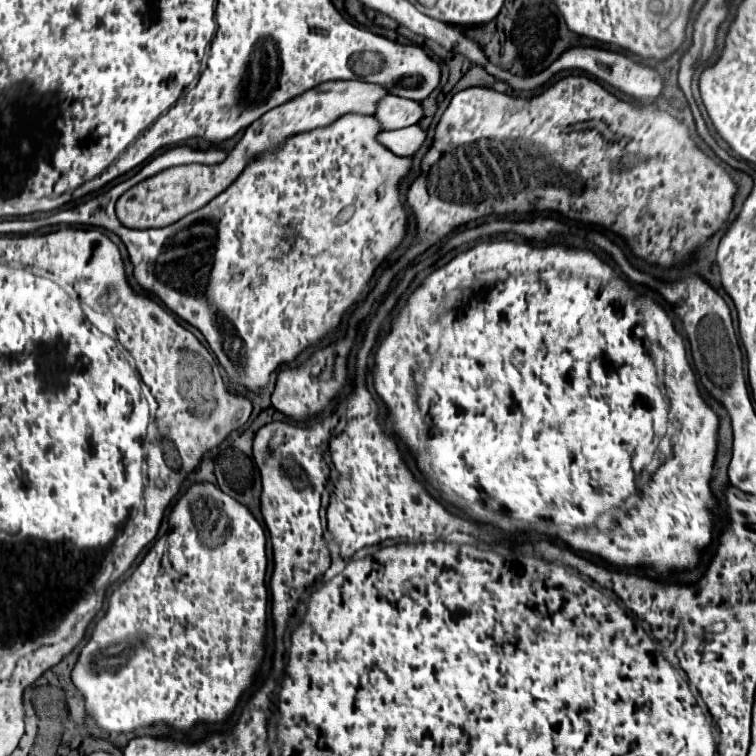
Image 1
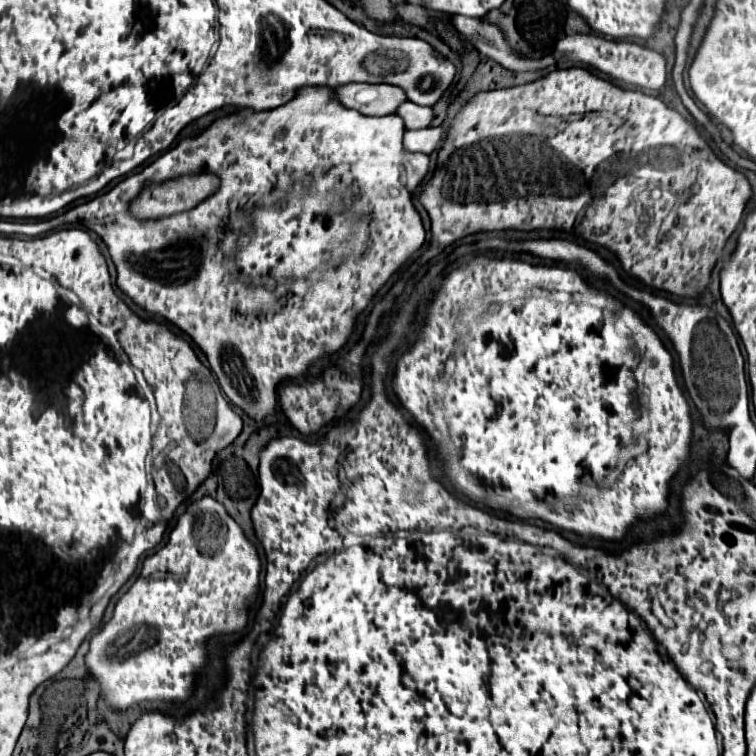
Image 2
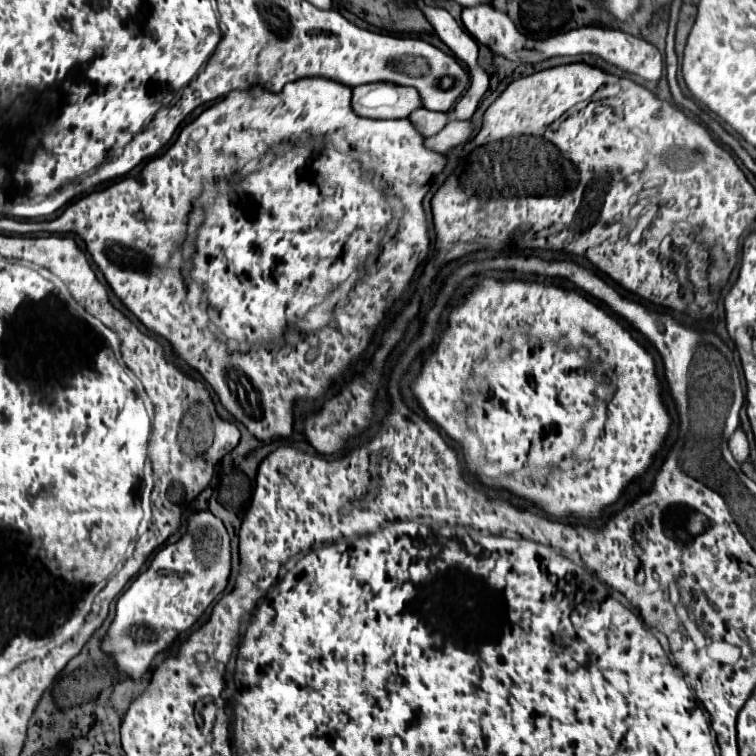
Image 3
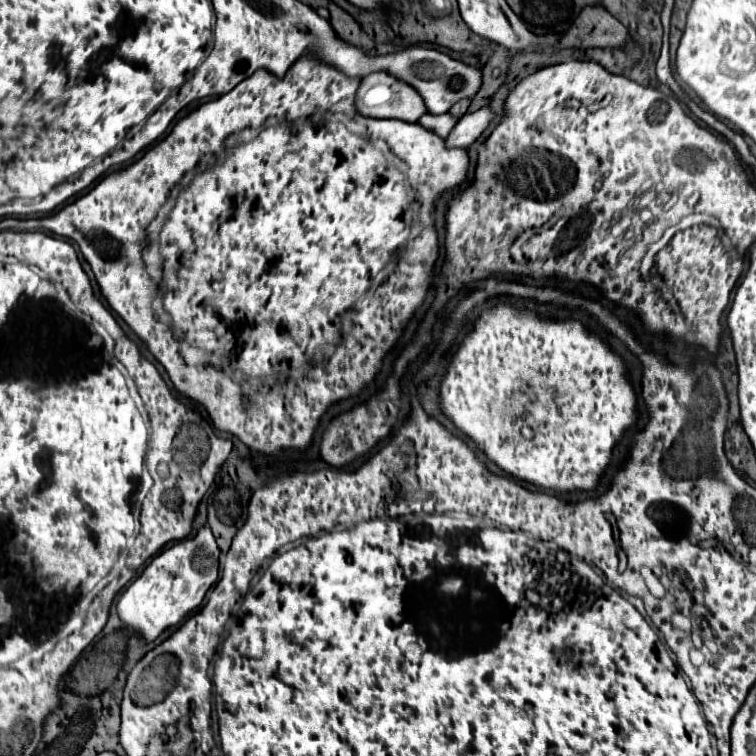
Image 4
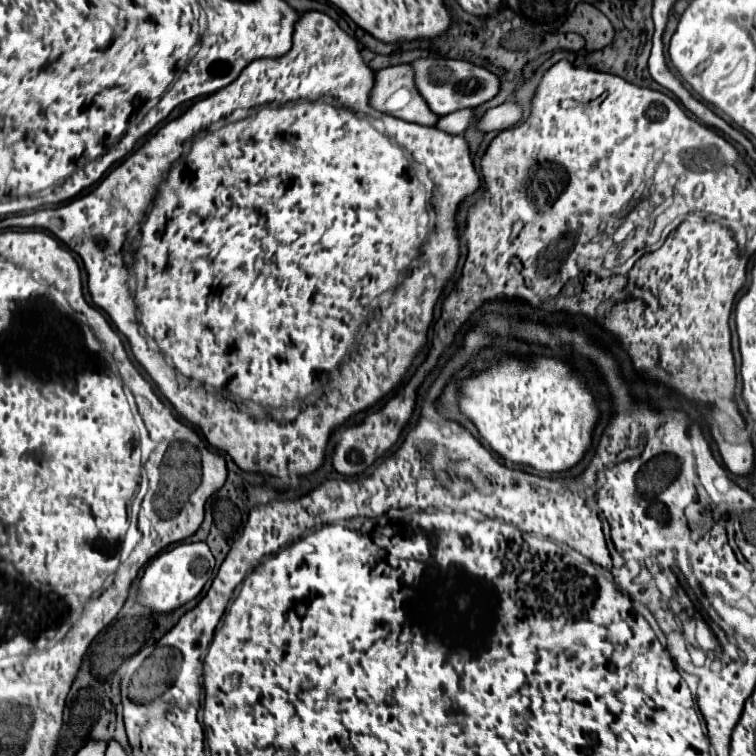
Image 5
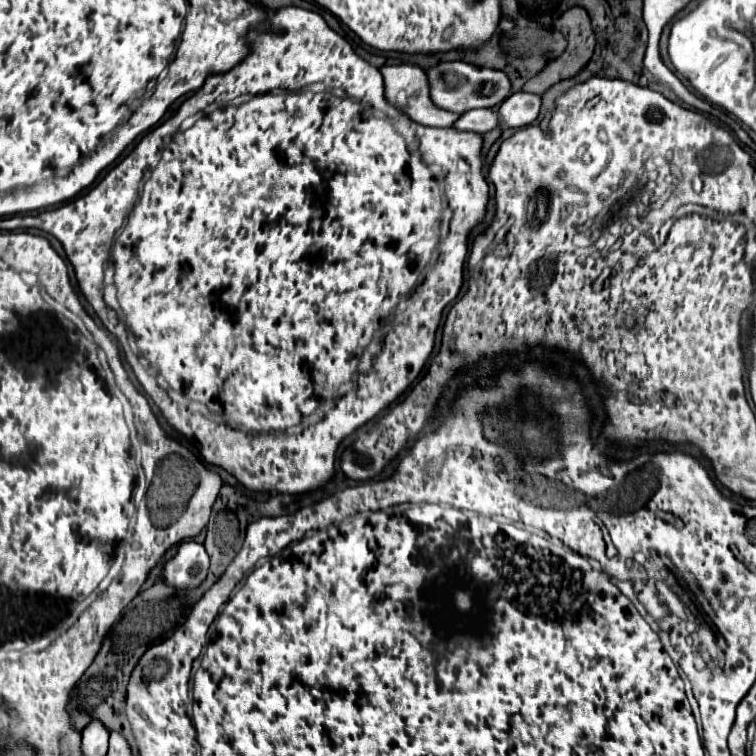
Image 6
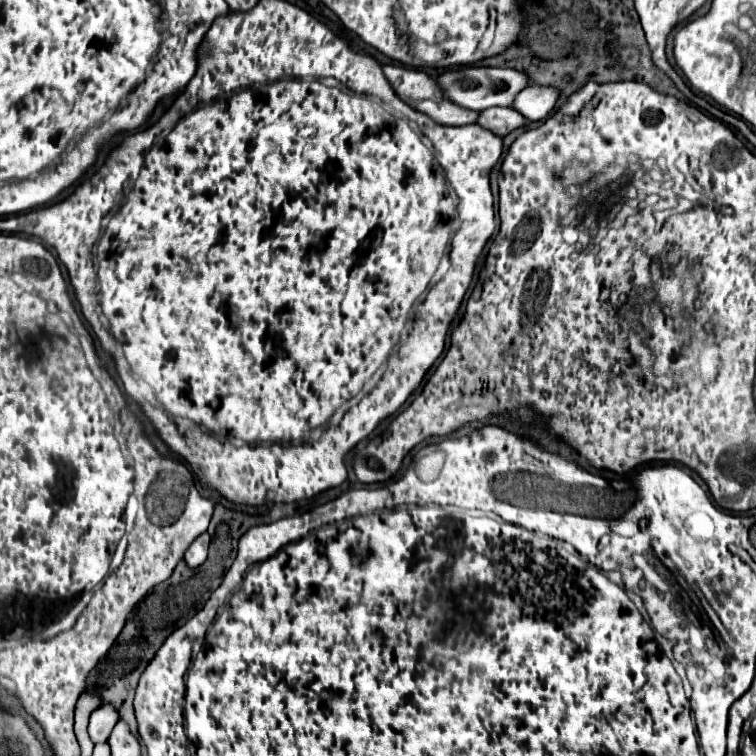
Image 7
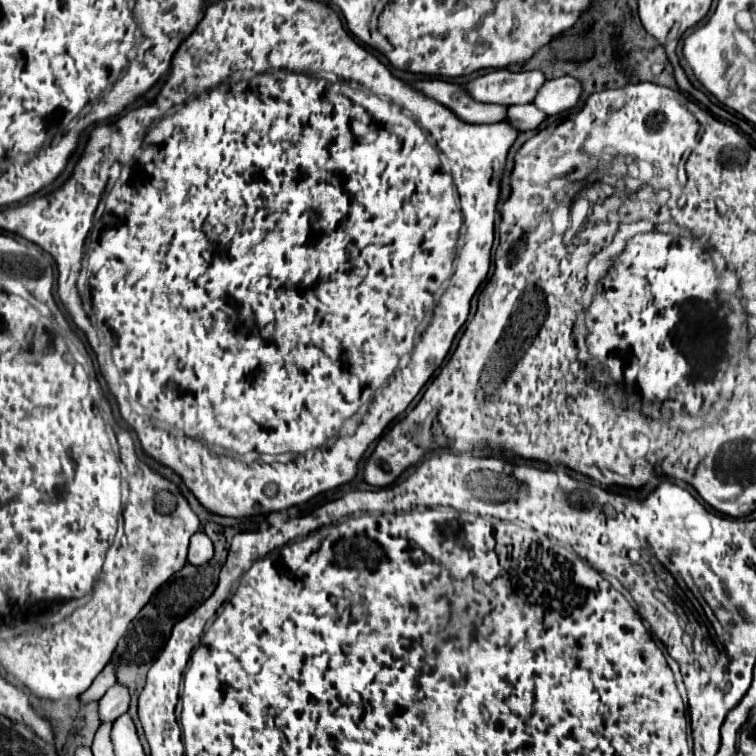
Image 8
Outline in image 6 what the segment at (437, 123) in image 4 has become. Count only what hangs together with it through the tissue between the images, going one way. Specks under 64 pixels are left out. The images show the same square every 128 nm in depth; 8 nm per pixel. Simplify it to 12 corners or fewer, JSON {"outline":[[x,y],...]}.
{"outline":[[490,108],[468,110],[454,128],[486,134],[500,124]]}

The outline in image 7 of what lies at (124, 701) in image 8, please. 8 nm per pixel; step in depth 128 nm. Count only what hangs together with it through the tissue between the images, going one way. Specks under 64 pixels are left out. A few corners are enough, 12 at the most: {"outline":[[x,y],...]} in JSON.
{"outline":[[100,706],[90,714],[88,734],[106,742],[118,722],[118,708]]}

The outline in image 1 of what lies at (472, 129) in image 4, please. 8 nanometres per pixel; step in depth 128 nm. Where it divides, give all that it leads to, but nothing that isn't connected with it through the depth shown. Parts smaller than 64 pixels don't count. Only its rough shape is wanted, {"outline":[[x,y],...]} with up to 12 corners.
{"outline":[[420,126],[382,132],[396,156],[414,156],[426,140]]}

